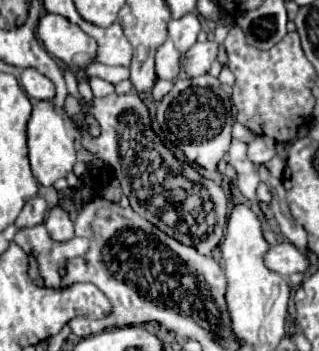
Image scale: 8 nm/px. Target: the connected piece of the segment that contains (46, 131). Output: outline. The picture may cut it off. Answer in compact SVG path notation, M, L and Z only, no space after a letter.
M40 100L34 104L32 116L26 126L26 134L28 134L30 166L36 180L42 186L52 186L58 178L64 178L72 170L76 162L75 140L78 133L62 110L54 107L50 100Z

